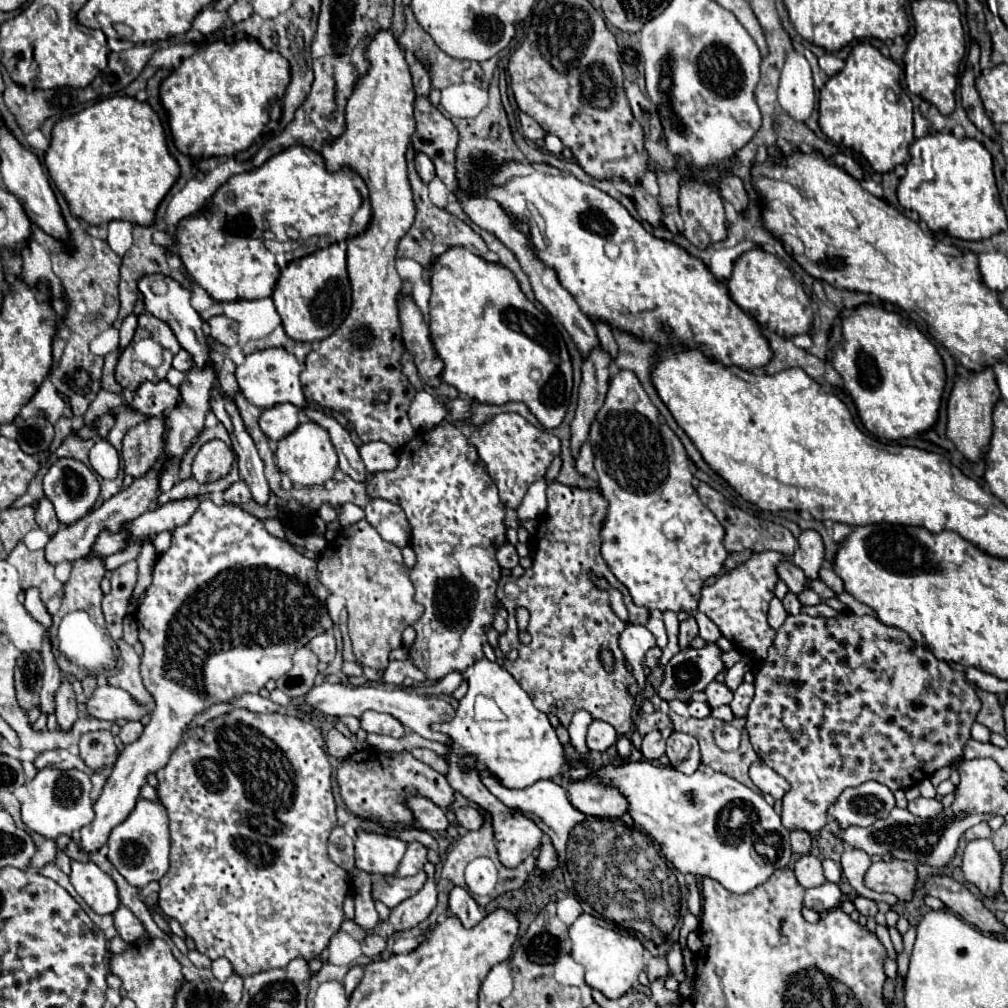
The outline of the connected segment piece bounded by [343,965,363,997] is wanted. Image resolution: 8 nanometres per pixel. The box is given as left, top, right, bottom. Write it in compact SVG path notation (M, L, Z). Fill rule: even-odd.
M355 965L347 975L345 975L345 981L343 981L343 987L345 987L345 993L347 997L353 993L353 989L359 985L359 981L363 979L363 967Z

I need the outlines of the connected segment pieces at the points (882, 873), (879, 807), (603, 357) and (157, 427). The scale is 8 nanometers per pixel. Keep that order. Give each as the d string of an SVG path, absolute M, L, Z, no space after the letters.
M877 861L865 873L865 887L877 893L893 893L901 901L911 901L915 895L917 869L911 861Z
M867 781L867 783L857 785L857 787L847 787L847 789L837 797L837 801L829 807L829 815L831 815L833 819L837 819L843 829L849 827L849 825L869 827L869 825L873 825L877 819L887 817L893 807L895 807L893 791L887 789L885 785L877 783L877 781Z
M597 347L591 355L583 361L583 381L579 387L579 407L575 419L571 423L571 451L573 457L579 455L579 447L589 437L591 421L595 419L597 411L603 407L605 393L607 393L607 379L609 379L609 355Z
M149 417L123 437L125 473L135 479L147 473L165 453L165 417Z

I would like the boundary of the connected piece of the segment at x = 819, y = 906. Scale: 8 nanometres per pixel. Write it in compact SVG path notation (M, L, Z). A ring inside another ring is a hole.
M825 883L813 889L805 891L805 899L803 899L803 907L809 907L817 913L827 913L831 909L835 909L841 903L843 893L839 891L839 887L835 883Z

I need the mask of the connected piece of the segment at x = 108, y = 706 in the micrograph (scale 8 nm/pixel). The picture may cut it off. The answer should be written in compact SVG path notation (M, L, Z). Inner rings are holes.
M99 685L93 693L93 697L87 701L87 711L95 719L105 721L139 721L145 715L149 715L149 707L135 701L127 691L111 685Z

